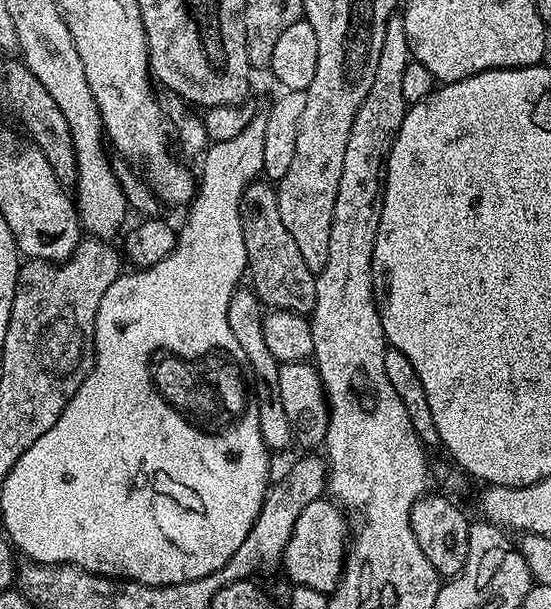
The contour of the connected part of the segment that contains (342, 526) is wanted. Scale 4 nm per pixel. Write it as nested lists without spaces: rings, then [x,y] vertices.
[[[321,497],[310,501],[294,529],[282,556],[282,568],[297,587],[309,587],[325,593],[335,591],[340,583],[340,572],[344,569],[344,556],[350,542],[350,523],[345,512],[331,498]]]

